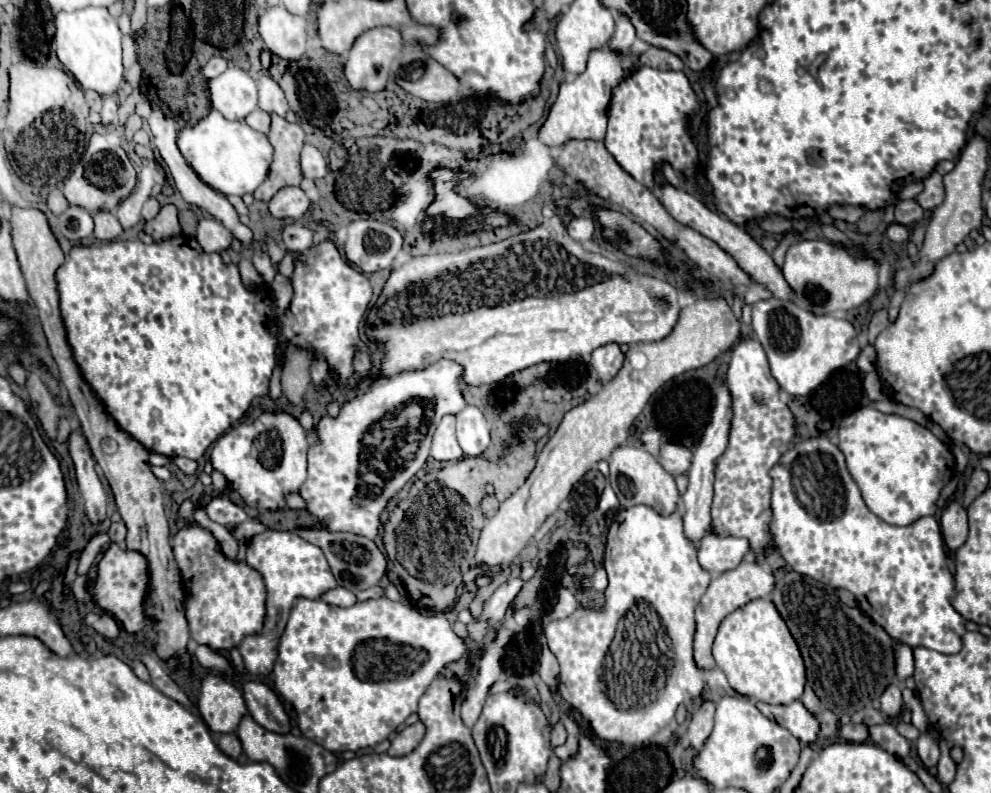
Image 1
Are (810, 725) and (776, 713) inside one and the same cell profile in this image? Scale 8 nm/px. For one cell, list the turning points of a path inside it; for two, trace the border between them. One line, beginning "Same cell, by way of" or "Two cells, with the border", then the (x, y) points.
Same cell, by way of (797, 727)

